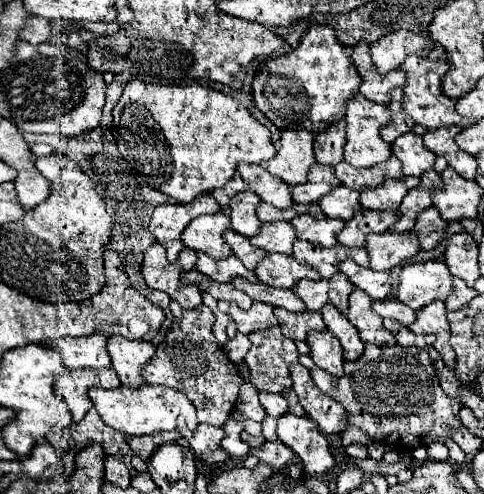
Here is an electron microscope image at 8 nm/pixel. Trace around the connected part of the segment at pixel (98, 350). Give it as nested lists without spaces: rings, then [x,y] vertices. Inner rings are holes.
[[[99,333],[87,337],[63,337],[51,343],[51,347],[59,349],[65,365],[71,369],[111,367],[111,357],[105,345],[107,345],[107,337]]]

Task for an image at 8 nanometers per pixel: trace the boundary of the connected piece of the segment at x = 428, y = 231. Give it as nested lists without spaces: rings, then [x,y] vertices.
[[[429,207],[423,213],[419,213],[419,217],[417,217],[417,221],[415,221],[415,225],[413,225],[411,231],[417,235],[421,247],[429,251],[441,239],[445,239],[445,235],[447,235],[447,221],[443,221],[439,217],[437,209]]]

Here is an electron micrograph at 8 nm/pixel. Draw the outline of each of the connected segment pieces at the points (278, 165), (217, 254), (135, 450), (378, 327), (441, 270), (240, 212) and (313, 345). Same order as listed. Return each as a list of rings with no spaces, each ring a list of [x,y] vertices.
[[[289,129],[281,133],[277,155],[267,161],[267,171],[287,185],[299,185],[313,163],[313,133],[307,129]]]
[[[219,211],[213,215],[201,215],[191,221],[189,227],[181,233],[181,241],[189,249],[199,249],[211,255],[213,259],[223,259],[231,255],[229,245],[223,241],[223,231],[229,229],[229,217]]]
[[[177,431],[171,433],[155,433],[155,435],[141,435],[141,437],[129,437],[129,447],[131,447],[131,465],[137,471],[145,471],[145,461],[149,459],[149,455],[153,453],[153,449],[157,449],[159,445],[167,443],[167,441],[177,441],[181,435]]]
[[[353,289],[349,297],[347,319],[355,325],[363,343],[375,343],[375,345],[387,343],[389,333],[383,327],[383,319],[371,311],[371,299],[365,295],[365,291]]]
[[[441,261],[407,263],[401,269],[397,299],[419,311],[435,299],[445,299],[453,291],[453,277]]]
[[[233,197],[231,203],[229,203],[229,209],[231,209],[231,227],[233,227],[233,231],[237,231],[245,237],[253,237],[257,233],[257,229],[261,229],[263,223],[257,219],[253,201],[241,203],[237,197]]]
[[[329,329],[309,331],[305,343],[309,345],[309,357],[317,367],[325,369],[331,375],[343,373],[343,349],[339,339],[329,333]]]

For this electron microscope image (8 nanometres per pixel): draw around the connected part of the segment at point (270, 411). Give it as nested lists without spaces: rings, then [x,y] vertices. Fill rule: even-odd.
[[[259,393],[259,401],[269,417],[281,417],[287,413],[287,401],[275,393]]]

